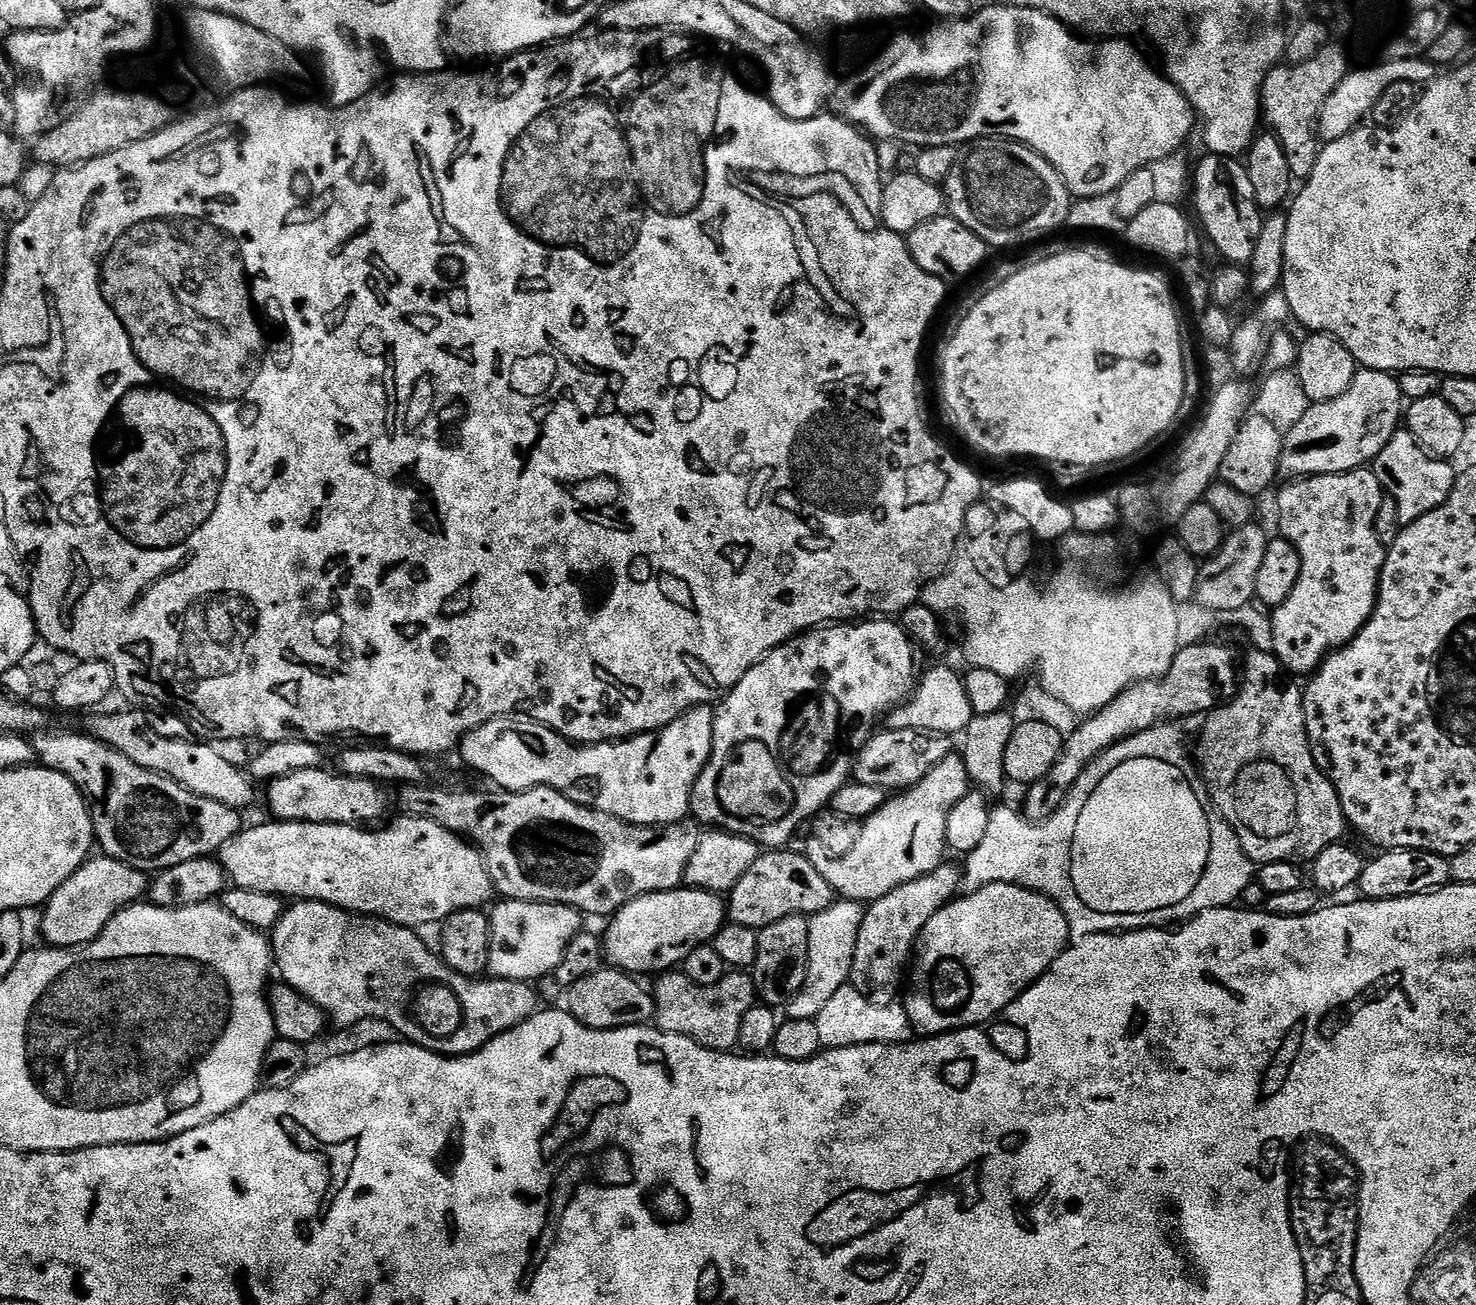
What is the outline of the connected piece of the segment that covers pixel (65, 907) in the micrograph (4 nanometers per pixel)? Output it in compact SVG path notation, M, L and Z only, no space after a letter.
M100 854L85 860L43 909L44 921L40 928L48 939L45 941L54 948L80 948L96 940L123 908L137 903L147 893L149 883L145 873L110 856Z

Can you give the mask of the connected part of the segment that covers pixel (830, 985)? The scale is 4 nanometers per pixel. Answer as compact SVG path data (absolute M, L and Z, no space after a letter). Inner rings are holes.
M840 898L826 910L815 912L810 917L810 954L806 982L802 982L802 990L798 990L798 994L786 1005L787 1019L815 1020L816 1015L826 1007L826 1002L830 1002L830 997L836 991L842 990L844 984L849 983L854 962L854 946L865 911L865 905L861 901Z

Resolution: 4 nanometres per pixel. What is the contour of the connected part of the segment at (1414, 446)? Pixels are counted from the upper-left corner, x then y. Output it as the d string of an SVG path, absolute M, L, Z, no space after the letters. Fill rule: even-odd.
M1398 430L1376 455L1374 471L1381 488L1396 503L1401 525L1413 524L1422 514L1430 514L1450 494L1456 485L1457 473L1447 460L1437 460L1406 430Z

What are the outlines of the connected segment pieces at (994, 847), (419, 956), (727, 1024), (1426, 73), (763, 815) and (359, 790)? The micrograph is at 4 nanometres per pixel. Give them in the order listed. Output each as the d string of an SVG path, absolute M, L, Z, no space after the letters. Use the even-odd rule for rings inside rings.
M1175 723L1155 724L1150 730L1134 734L1114 746L1110 746L1101 756L1090 761L1084 767L1084 773L1074 782L1070 794L1064 804L1049 820L1033 822L1021 818L1012 808L996 808L990 811L990 826L986 826L986 835L981 844L973 852L967 853L965 864L962 864L962 888L965 893L977 892L991 884L1013 884L1034 890L1046 898L1050 898L1062 910L1068 919L1068 931L1073 937L1093 936L1099 932L1135 932L1138 928L1163 928L1187 922L1193 916L1206 910L1226 908L1235 905L1246 890L1254 882L1254 862L1242 850L1239 838L1234 829L1227 826L1215 828L1212 825L1214 809L1210 803L1208 785L1200 775L1193 757L1190 755L1190 744L1184 741L1184 732Z
M302 900L285 907L284 915L281 916L280 921L276 923L275 928L270 933L270 943L274 964L278 972L280 968L279 979L291 986L298 994L310 998L310 1002L314 1002L314 1006L322 1009L325 1017L331 1023L333 1020L338 1027L348 1028L351 1024L362 1023L363 1020L381 1020L382 1023L389 1024L400 1035L397 1037L403 1038L407 1043L417 1044L431 1052L438 1052L442 1056L468 1056L471 1052L477 1052L495 1036L501 1036L502 1033L509 1032L514 1026L518 1026L537 1011L538 992L531 983L523 980L473 978L458 974L433 949L433 953L428 949L427 942L420 935L419 931L403 928L401 924L391 924L388 920L382 920L374 916L361 916L358 912L345 912L342 908L336 908L333 904L324 904L320 900Z
M669 970L657 980L660 981L654 987L654 1024L661 1032L697 1040L715 1052L732 1052L739 1045L742 1018L746 1018L746 1010L758 1004L756 987L747 971L729 971L722 982L714 986L698 986L690 982L690 978L686 978L680 970Z
M1427 58L1390 61L1388 64L1376 64L1372 67L1362 66L1357 72L1356 69L1349 71L1348 76L1342 78L1342 82L1338 82L1334 94L1330 94L1330 98L1326 98L1320 111L1318 135L1321 141L1327 142L1346 138L1346 134L1350 134L1356 128L1361 127L1367 121L1364 119L1375 110L1376 103L1383 98L1387 88L1392 88L1395 84L1427 86L1436 79L1437 75L1437 65Z
M746 741L733 747L728 765L722 770L722 778L718 778L718 802L722 802L726 814L734 814L734 818L755 822L756 826L764 822L778 826L794 814L800 798L796 782L802 778L786 760L776 758L774 750L764 752L765 749L768 750L768 746L762 741ZM760 752L764 752L764 756L760 756Z
M323 767L298 770L271 781L267 785L268 808L276 815L273 817L280 822L357 826L372 826L385 819L384 811L388 804L390 808L390 796L377 781L324 771Z

